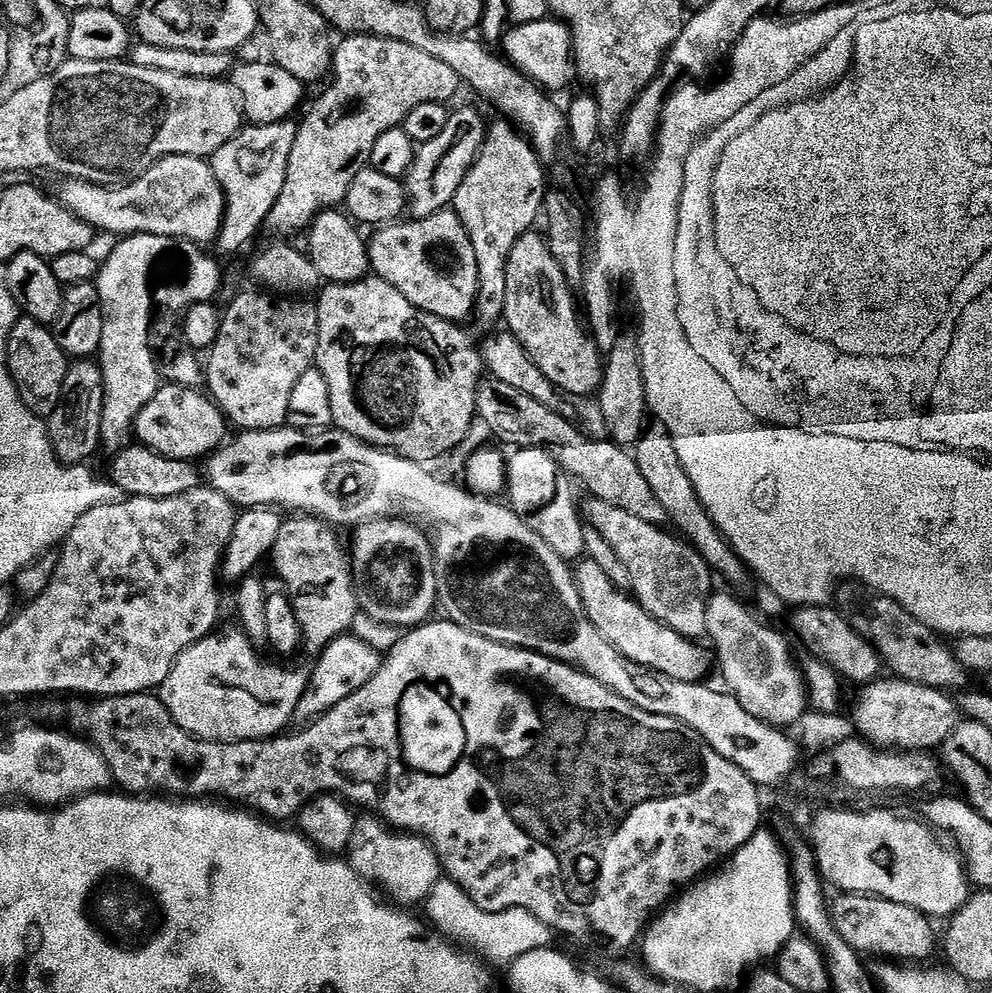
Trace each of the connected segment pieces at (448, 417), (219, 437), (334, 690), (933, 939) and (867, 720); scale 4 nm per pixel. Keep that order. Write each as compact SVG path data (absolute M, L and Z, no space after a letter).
M369 274L365 276L364 279L359 280L354 284L328 284L327 286L320 288L318 297L320 297L320 300L317 299L315 301L316 313L318 314L318 350L316 351L315 367L320 369L322 378L326 378L326 387L330 390L330 410L332 411L332 422L339 431L350 434L356 440L361 440L363 444L371 444L374 448L382 448L389 452L396 453L397 456L404 456L407 460L414 460L417 462L429 462L428 460L436 460L439 456L444 456L447 452L454 451L455 448L463 442L463 440L467 441L469 439L470 433L474 427L474 421L477 419L476 389L479 388L482 383L482 375L480 376L480 372L483 373L485 371L485 366L482 359L481 349L479 352L479 350L472 345L471 338L468 337L462 329L460 329L463 327L461 327L459 323L450 320L440 320L436 316L432 316L430 313L424 312L420 308L416 308L405 298L405 296L401 296L398 290L394 290L394 286L390 286L390 282L386 282L381 276L377 276L375 274Z
M165 383L146 402L136 419L135 439L144 447L175 460L200 462L212 455L229 439L229 421L203 391Z
M345 634L324 647L317 660L320 661L310 668L308 685L298 702L295 719L304 720L300 722L311 722L320 716L325 716L331 708L338 706L338 702L350 698L350 694L354 694L358 690L362 690L362 686L366 686L366 682L370 682L370 678L374 678L374 674L378 674L382 656L357 636Z
M843 893L830 904L830 915L838 934L848 946L861 954L872 954L900 960L928 962L932 951L937 951L938 936L932 933L933 921L923 912L892 900L865 893Z
M897 678L875 680L865 685L854 710L854 724L857 735L872 746L881 750L925 751L932 750L940 745L960 723L960 711L955 699L943 689L918 686L917 683Z

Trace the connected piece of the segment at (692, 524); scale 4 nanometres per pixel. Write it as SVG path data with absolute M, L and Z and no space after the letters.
M659 422L649 423L634 445L634 455L638 470L642 470L646 483L653 488L658 502L662 502L662 510L666 510L671 527L700 553L713 573L743 573L743 562L737 558L736 552L728 545L727 538L710 518L706 506L702 506L694 490L694 482L690 482L686 470L682 470L682 462L678 462L678 450L674 450L674 442L670 438L670 430L666 430L666 426Z

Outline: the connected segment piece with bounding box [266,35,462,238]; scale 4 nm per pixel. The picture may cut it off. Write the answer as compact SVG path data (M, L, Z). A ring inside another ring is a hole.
M345 35L344 40L339 45L335 45L332 54L332 71L330 73L330 81L332 85L317 98L312 104L312 109L304 116L304 121L299 121L296 137L294 138L294 150L290 150L290 166L286 170L286 182L282 186L282 194L278 194L278 202L274 202L274 210L270 210L268 215L267 231L277 232L277 237L290 238L295 232L303 233L312 227L313 220L322 212L335 209L337 206L343 205L348 199L348 191L350 190L350 182L354 182L354 178L358 178L358 174L363 168L369 167L371 151L374 150L374 144L382 134L392 128L401 127L404 119L410 114L410 110L414 110L418 106L422 106L422 102L438 102L439 104L448 104L456 96L456 91L462 88L458 74L454 74L454 70L450 70L450 66L446 66L446 62L438 62L438 58L430 58L430 54L426 54L426 50L414 50L414 46L406 46L404 42L394 42L386 38L374 38L373 36L350 36Z

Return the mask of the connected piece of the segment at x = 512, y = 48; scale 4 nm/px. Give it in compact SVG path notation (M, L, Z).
M549 18L509 27L502 37L503 44L503 59L545 92L557 94L574 80L576 58L572 55L572 32L562 20Z

